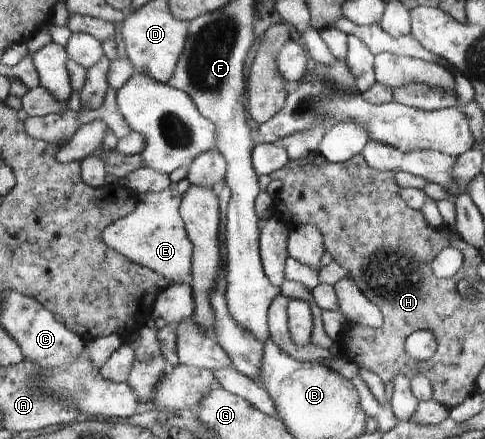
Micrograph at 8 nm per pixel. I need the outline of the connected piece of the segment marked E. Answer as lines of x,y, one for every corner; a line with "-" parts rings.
176,189
138,194
138,205
133,213
118,219
104,233
107,245
133,262
161,274
175,284
191,273
191,238
186,230
180,207
184,194

